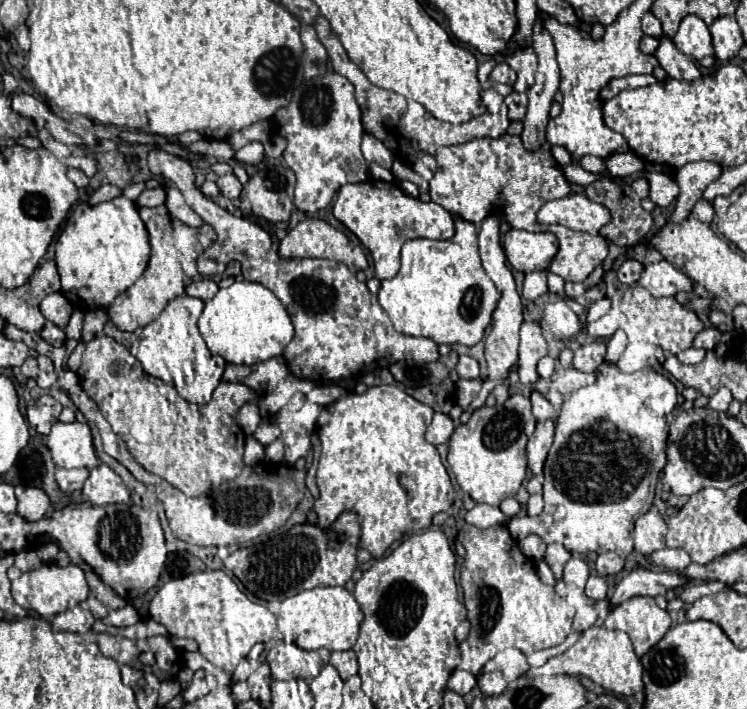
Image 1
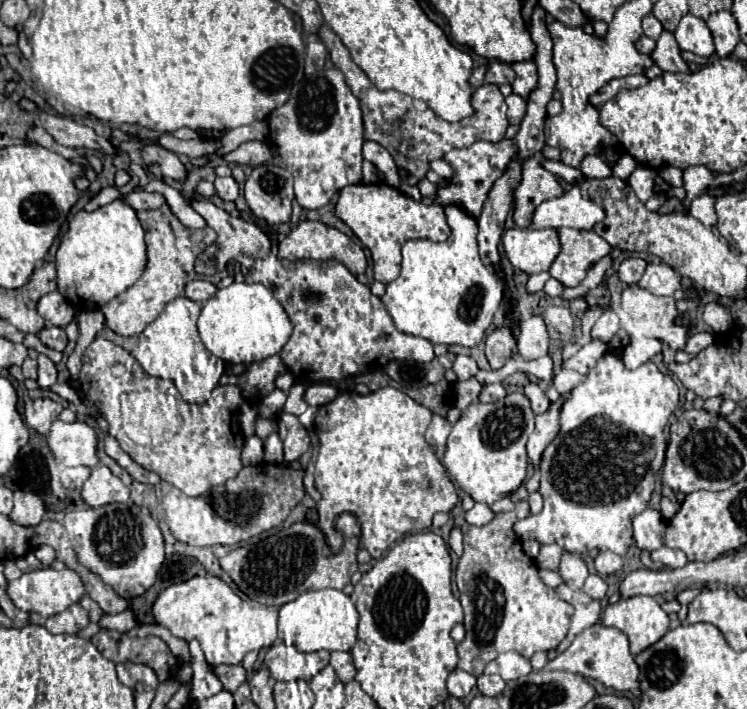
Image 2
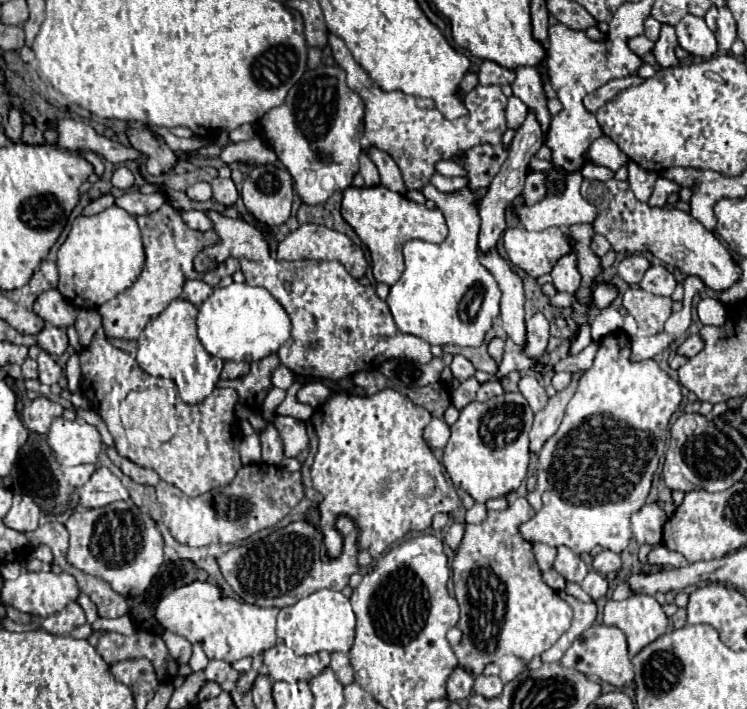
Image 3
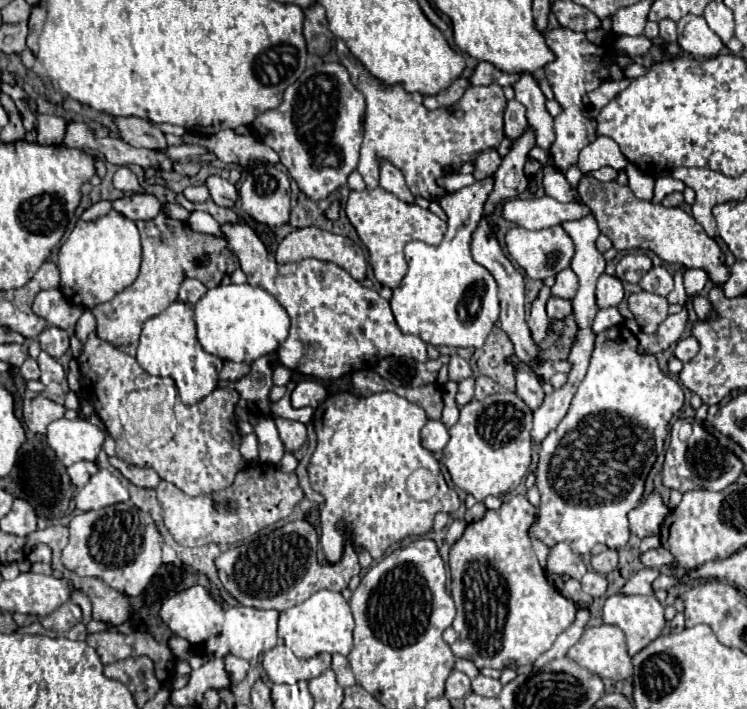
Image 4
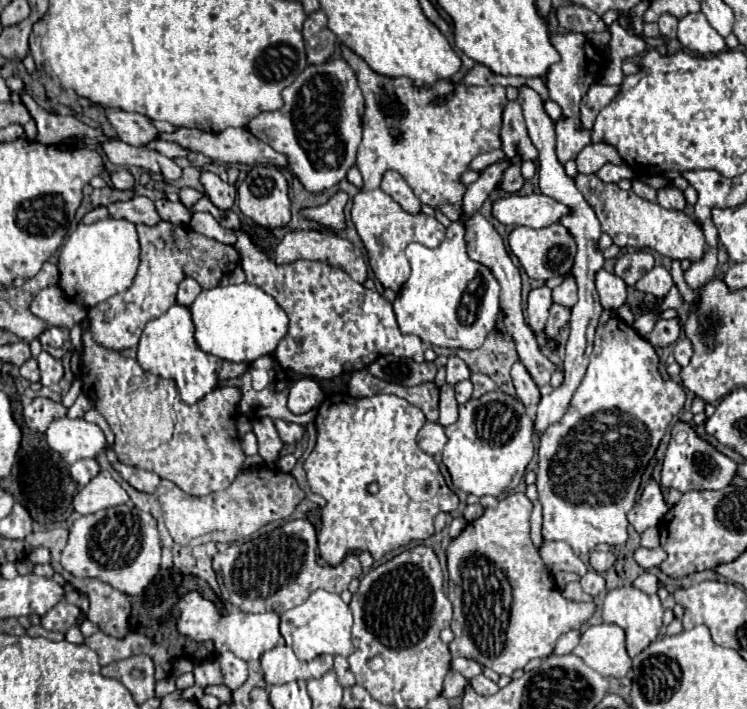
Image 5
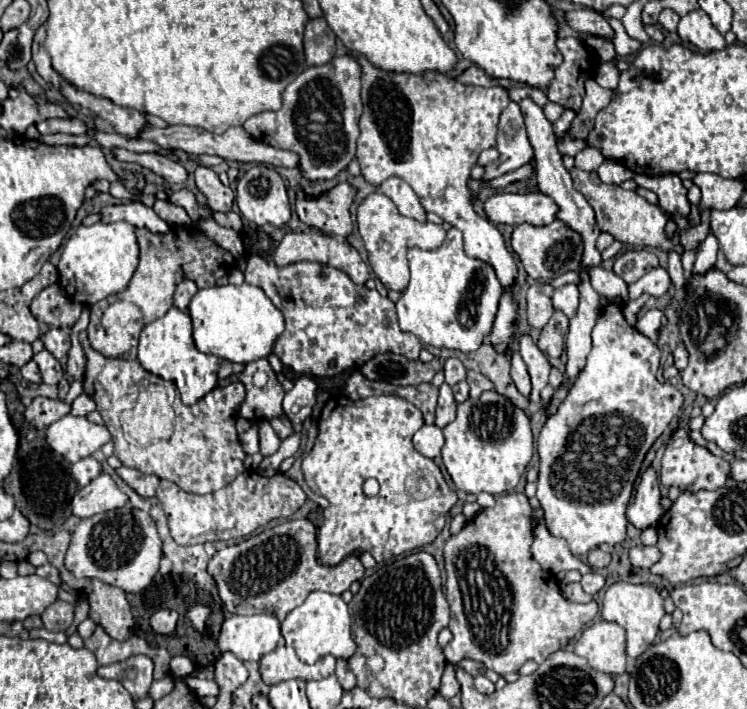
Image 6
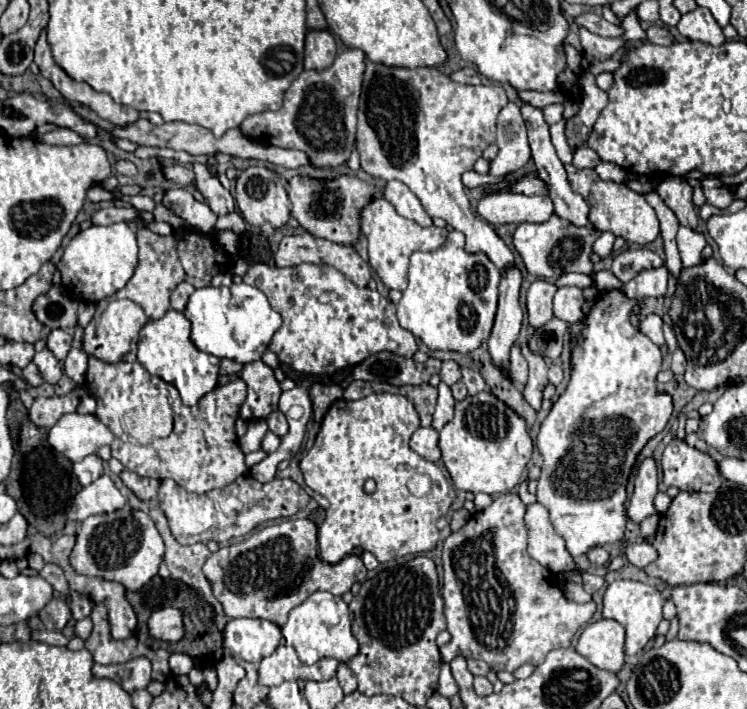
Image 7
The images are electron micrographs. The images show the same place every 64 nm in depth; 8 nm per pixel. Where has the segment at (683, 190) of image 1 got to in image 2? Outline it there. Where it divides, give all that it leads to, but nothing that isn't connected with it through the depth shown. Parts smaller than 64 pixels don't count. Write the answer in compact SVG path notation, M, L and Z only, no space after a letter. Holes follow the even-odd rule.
M692 166L684 170L684 188L686 188L686 198L684 198L684 206L690 206L690 202L700 196L708 184L714 180L714 172L704 168L704 166Z

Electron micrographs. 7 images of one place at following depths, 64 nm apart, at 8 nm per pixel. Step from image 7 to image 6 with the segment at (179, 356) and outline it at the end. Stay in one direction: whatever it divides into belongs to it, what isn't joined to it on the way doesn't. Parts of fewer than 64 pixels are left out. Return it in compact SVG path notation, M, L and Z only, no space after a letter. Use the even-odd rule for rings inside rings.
M170 308L164 318L158 318L144 326L140 332L138 344L138 360L140 364L156 376L170 380L178 386L182 402L186 406L196 404L202 396L206 396L212 388L216 388L216 374L220 368L220 358L212 354L202 354L192 340L192 320L186 312L178 308Z

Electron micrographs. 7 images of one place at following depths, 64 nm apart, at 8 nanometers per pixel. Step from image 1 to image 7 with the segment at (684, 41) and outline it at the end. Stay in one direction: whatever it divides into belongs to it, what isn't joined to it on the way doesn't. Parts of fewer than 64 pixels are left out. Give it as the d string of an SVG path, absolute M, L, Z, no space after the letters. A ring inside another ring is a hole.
M702 6L684 14L676 28L688 40L700 40L700 42L706 42L706 44L712 44L712 46L720 46L720 44L726 42L718 22L710 14L710 10L702 8Z

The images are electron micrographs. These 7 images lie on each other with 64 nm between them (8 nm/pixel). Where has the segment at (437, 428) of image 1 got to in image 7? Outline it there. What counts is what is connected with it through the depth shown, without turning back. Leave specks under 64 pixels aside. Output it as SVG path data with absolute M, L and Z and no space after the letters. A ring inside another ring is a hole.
M432 426L430 428L418 428L410 438L410 448L414 452L418 452L422 458L430 460L430 462L438 462L440 460L438 432Z

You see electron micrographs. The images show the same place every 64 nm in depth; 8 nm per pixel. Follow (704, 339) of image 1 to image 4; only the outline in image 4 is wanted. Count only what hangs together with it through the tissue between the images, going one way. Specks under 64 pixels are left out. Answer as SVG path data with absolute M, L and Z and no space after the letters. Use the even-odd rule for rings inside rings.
M688 336L688 338L684 338L684 340L680 340L680 342L676 344L674 356L676 356L678 360L682 360L682 362L688 362L688 360L692 360L692 358L696 356L698 348L700 348L700 346L696 344L696 340L692 340L692 336Z

